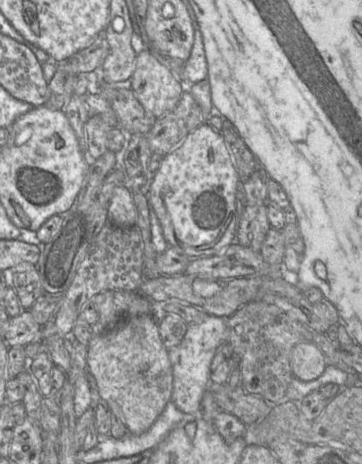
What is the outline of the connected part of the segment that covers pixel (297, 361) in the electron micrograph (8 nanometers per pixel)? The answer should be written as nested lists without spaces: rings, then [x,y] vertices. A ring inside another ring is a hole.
[[[312,341],[296,344],[291,350],[290,366],[292,374],[302,381],[317,379],[325,370],[325,357]]]

